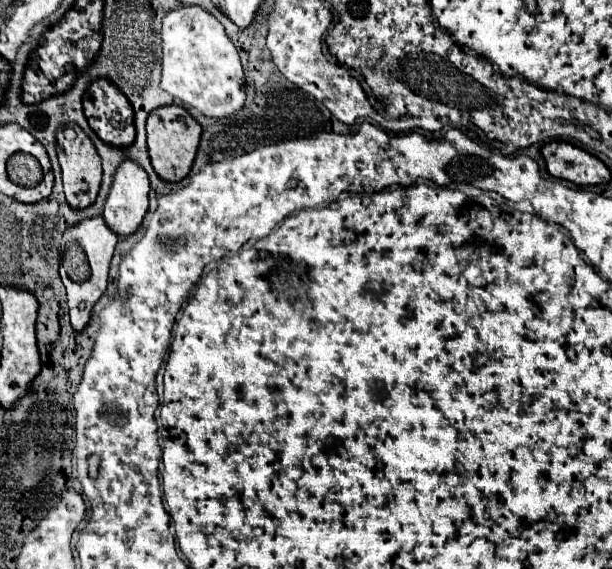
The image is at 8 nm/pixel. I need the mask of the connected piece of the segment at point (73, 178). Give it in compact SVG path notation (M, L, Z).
M58 129L56 141L66 201L72 209L86 209L96 201L100 189L102 181L100 157L92 141L86 137L86 133L76 133L76 139L68 141L62 129Z

